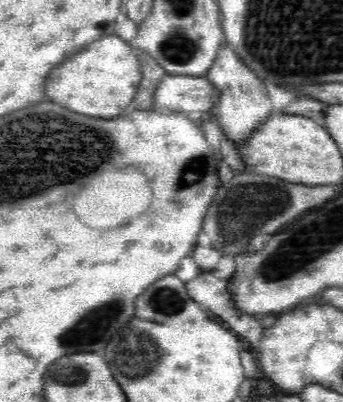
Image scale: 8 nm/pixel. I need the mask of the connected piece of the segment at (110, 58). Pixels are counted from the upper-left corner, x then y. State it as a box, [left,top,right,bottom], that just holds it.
[44,35,142,119]

